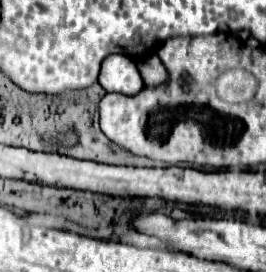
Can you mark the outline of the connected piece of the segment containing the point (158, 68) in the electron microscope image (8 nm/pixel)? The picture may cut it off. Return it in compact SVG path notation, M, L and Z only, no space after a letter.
M150 56L142 62L138 62L138 72L142 74L142 82L148 86L154 86L154 84L162 84L168 74L166 74L166 68L162 66L162 62L158 62L158 56Z

